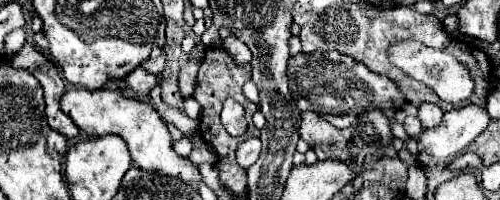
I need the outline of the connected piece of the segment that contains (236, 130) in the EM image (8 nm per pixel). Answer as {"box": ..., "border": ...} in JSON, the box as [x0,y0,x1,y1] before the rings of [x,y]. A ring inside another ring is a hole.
{"box":[220,98,247,136],"border":[[[228,98],[220,114],[221,124],[231,136],[243,136],[247,130],[247,120],[245,120],[245,110],[241,104]]]}

